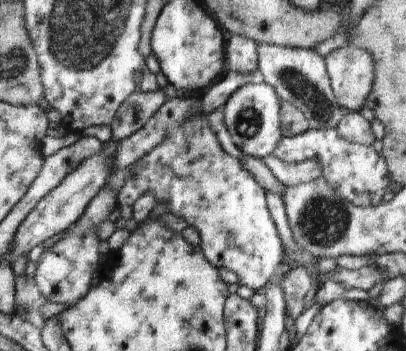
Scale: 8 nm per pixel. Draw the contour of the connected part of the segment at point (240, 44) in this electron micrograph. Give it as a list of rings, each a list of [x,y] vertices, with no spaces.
[[[227,36],[225,44],[226,71],[240,74],[255,74],[257,72],[258,54],[256,44],[246,36]]]

